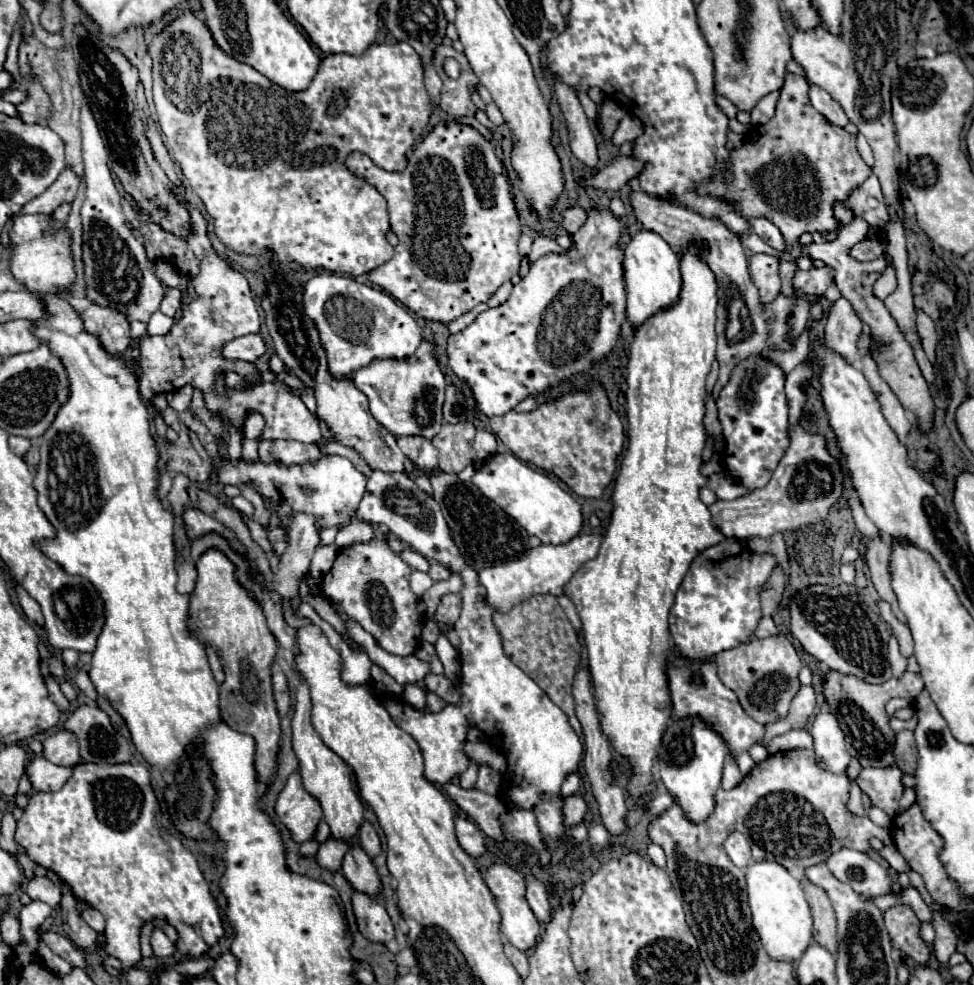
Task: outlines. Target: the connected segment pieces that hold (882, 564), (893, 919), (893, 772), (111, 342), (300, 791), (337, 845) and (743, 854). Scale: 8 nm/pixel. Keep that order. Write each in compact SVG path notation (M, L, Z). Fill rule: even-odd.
M878 537L878 539L862 539L862 543L866 547L866 549L862 549L862 553L864 553L864 559L868 563L870 577L872 577L872 583L876 587L878 595L892 605L894 615L898 617L898 621L904 623L906 619L904 619L902 611L898 609L898 601L896 601L896 595L894 595L892 585L890 585L890 569L888 569L890 549L882 541L882 537Z
M896 905L884 913L884 921L892 937L894 949L898 949L902 955L908 955L914 963L926 965L932 951L920 937L922 923L914 915L914 911L908 905Z
M896 767L888 769L864 769L856 779L860 789L872 799L872 805L880 807L888 815L898 815L898 801L904 793L902 771ZM864 773L864 775L862 775Z
M90 303L90 309L84 313L82 319L86 331L98 335L108 353L118 355L130 345L130 323L124 313Z
M298 771L288 777L286 787L278 795L276 813L280 821L290 829L296 843L304 843L312 839L324 815L318 799L304 789Z
M330 837L328 841L324 841L316 853L316 859L318 859L318 865L326 867L326 869L332 869L332 871L338 871L340 865L342 865L342 859L348 851L348 843L342 841L342 839L336 839L336 837Z
M732 831L724 843L724 849L732 859L732 863L736 863L736 867L748 867L752 863L752 851L742 833Z

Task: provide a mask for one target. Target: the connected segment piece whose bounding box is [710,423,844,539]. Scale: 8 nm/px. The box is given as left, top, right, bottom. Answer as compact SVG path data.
M796 423L790 439L792 441L788 453L784 455L764 489L756 489L732 501L716 501L714 505L710 505L712 525L724 537L750 539L770 537L786 531L800 531L804 527L822 523L828 517L830 507L842 497L844 475L838 461L826 447L826 437L804 429L802 423Z

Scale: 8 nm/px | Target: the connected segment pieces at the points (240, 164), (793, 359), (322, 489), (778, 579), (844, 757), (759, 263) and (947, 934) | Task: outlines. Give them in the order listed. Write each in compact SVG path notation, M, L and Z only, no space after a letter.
M186 11L180 17L176 17L174 21L170 21L162 29L162 33L158 33L152 39L148 51L150 51L150 57L154 61L154 67L152 67L152 73L154 73L154 105L156 105L156 113L158 113L162 133L166 135L166 141L172 147L172 157L182 167L186 185L192 187L194 193L202 199L208 215L214 219L214 231L226 247L230 247L238 253L268 257L268 259L274 259L278 263L296 261L306 269L322 267L322 269L328 269L328 271L334 271L334 273L348 273L352 277L368 273L368 271L384 265L392 257L394 247L384 237L384 233L390 229L386 201L378 193L376 187L368 185L368 181L364 181L362 177L348 171L344 161L352 151L360 151L360 153L368 155L384 171L402 171L406 167L406 151L422 135L424 127L428 125L430 113L432 113L430 97L428 97L428 91L424 89L424 83L422 83L420 57L408 43L390 43L390 45L388 43L380 43L380 45L374 43L362 55L346 55L346 53L328 55L326 59L322 59L318 75L314 77L310 87L306 91L298 91L298 93L286 91L280 85L270 83L262 73L252 69L250 65L244 65L244 63L236 61L234 57L228 57L216 45L216 41L212 41L212 33L208 33L208 25L204 25L204 19L198 13L192 13L192 11Z
M806 327L806 331L802 333L802 339L800 339L796 351L784 351L784 353L772 351L772 353L768 353L768 359L776 361L784 371L790 373L798 363L802 363L804 359L808 359L808 353L810 353L810 331Z
M332 455L320 459L312 465L294 465L284 467L282 463L264 465L258 463L234 463L234 461L218 461L216 469L218 481L224 485L240 487L242 495L256 507L256 521L266 525L270 521L270 513L276 511L284 525L288 527L290 513L310 513L318 519L320 527L346 527L352 519L352 513L357 509L366 487L367 477L364 477L348 459Z
M778 567L778 569L772 573L772 577L770 577L766 589L762 591L762 613L764 613L766 617L772 617L772 615L778 611L778 605L780 605L784 587L786 587L784 575L782 575L782 569Z
M822 711L814 717L812 729L814 737L814 753L816 759L820 759L822 767L828 771L844 773L850 763L850 753L844 743L844 731L840 729L840 723L836 721L836 715L830 711Z
M754 253L748 263L750 277L754 285L760 289L760 295L766 303L770 303L780 293L778 265L780 265L780 259L768 253Z
M934 911L934 929L936 929L936 941L934 941L934 955L940 963L948 963L950 955L956 951L958 935L954 933L952 925L938 913Z

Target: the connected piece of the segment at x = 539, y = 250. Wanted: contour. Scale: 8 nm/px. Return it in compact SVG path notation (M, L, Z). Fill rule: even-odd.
M539 236L534 239L531 247L531 252L528 255L529 264L531 265L540 257L548 254L548 253L556 253L556 254L564 254L566 253L566 249L559 246L553 239Z

